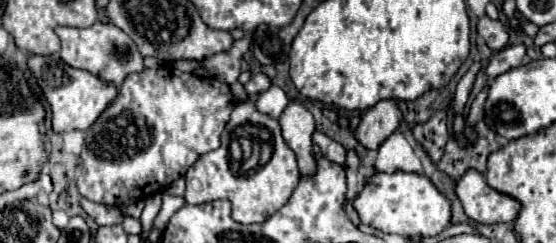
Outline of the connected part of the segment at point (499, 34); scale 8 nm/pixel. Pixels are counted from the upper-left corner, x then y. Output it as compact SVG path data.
M487 16L479 18L479 22L477 22L477 34L485 40L485 44L493 52L505 48L507 42L509 42L509 32L507 32L505 24L501 20L491 20Z

